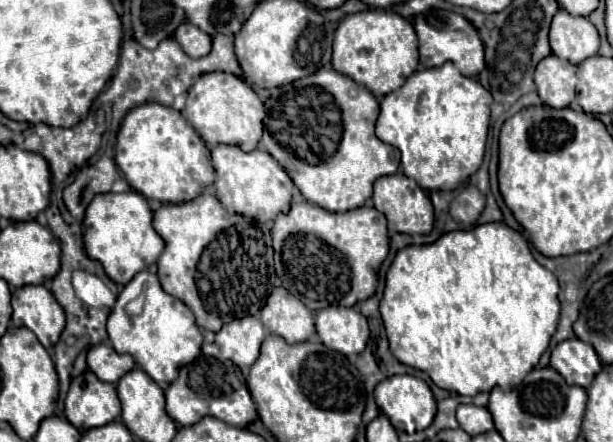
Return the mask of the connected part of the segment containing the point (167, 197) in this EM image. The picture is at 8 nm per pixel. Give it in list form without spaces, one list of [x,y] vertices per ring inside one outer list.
[[[158,103],[140,105],[124,117],[116,139],[114,159],[134,191],[160,203],[192,201],[214,183],[206,143],[188,127],[178,111]]]

